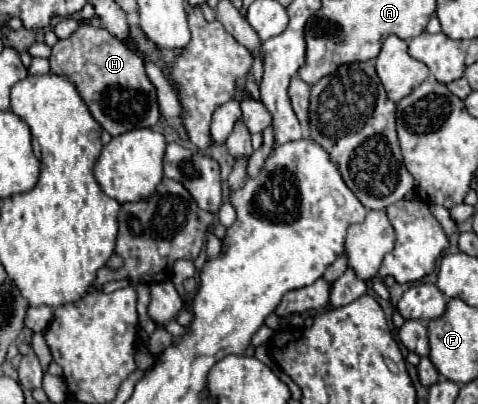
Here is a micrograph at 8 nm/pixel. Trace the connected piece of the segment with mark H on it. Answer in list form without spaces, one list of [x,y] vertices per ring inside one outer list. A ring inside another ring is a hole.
[[[82,24],[70,38],[58,40],[52,46],[50,72],[68,78],[76,86],[92,118],[110,136],[120,136],[134,128],[152,128],[160,120],[156,90],[146,78],[142,58],[100,26]]]

